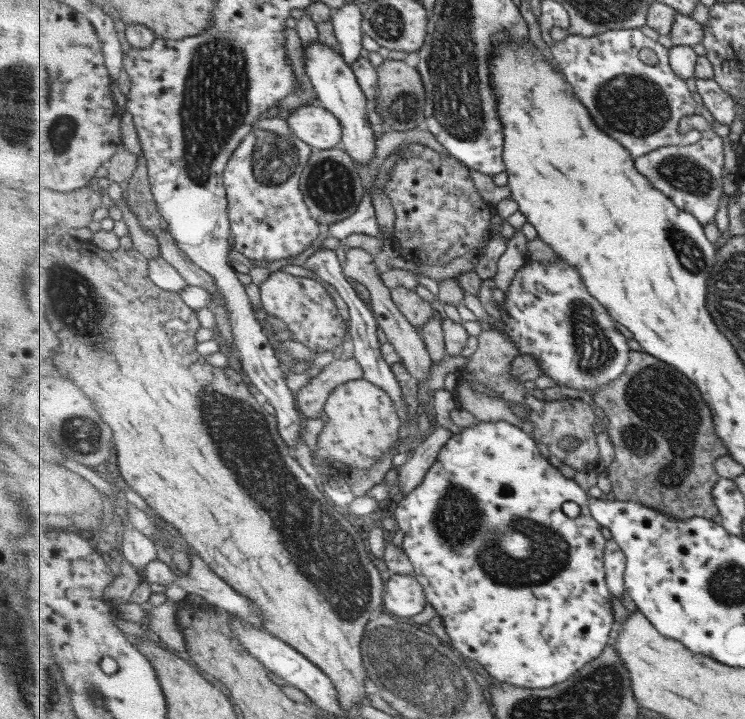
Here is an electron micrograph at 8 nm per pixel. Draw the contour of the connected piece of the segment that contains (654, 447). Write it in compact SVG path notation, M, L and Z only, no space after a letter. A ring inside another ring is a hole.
M632 351L629 358L627 369L620 378L593 396L596 405L605 413L608 426L605 438L613 444L616 452L615 460L607 468L616 500L637 501L677 519L712 519L719 514L712 496L713 487L721 479L713 462L729 455L729 450L716 434L707 402L695 383L668 362L645 351Z

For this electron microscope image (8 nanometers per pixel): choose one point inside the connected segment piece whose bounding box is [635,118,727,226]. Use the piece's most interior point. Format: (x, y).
(692, 176)

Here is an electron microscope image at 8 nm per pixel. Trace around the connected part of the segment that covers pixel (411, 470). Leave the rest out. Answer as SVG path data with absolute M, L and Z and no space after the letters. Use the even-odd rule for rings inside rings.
M437 426L431 435L417 445L414 455L399 468L398 484L403 496L423 484L425 475L436 463L441 450L449 442L453 432L449 428Z

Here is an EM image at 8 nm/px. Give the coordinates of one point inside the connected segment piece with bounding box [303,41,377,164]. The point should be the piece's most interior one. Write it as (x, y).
(337, 87)

